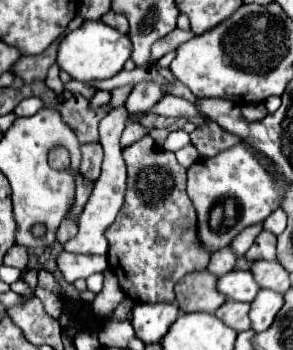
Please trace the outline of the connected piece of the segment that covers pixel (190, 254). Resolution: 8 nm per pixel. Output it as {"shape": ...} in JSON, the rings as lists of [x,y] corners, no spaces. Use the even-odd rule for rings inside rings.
{"shape":[[[150,135],[142,137],[140,141],[136,141],[134,145],[122,149],[122,157],[126,161],[128,167],[128,179],[126,179],[126,193],[124,193],[124,205],[116,217],[116,221],[106,229],[106,239],[108,239],[108,267],[112,269],[112,273],[118,277],[120,289],[126,293],[126,297],[134,299],[136,303],[174,303],[174,285],[186,275],[186,273],[194,273],[198,269],[206,269],[208,261],[210,261],[210,253],[206,253],[196,239],[196,211],[192,207],[192,201],[186,195],[186,169],[176,161],[175,153],[160,149],[154,139]]]}

